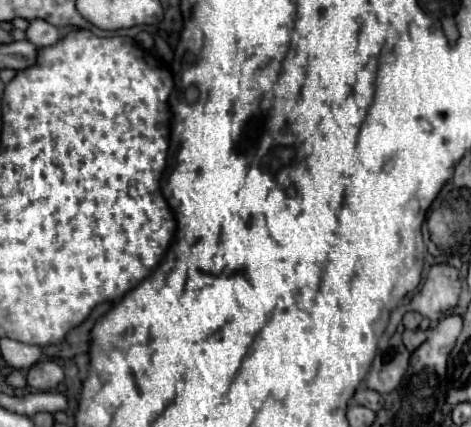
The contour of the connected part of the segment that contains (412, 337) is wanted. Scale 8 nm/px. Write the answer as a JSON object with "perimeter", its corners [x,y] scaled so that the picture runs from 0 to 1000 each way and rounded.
{"perimeter":[[[862,770],[854,789],[858,789],[858,808],[866,822],[879,822],[887,808],[896,808],[896,799],[904,799],[904,780],[892,770],[879,770],[879,775]]]}

